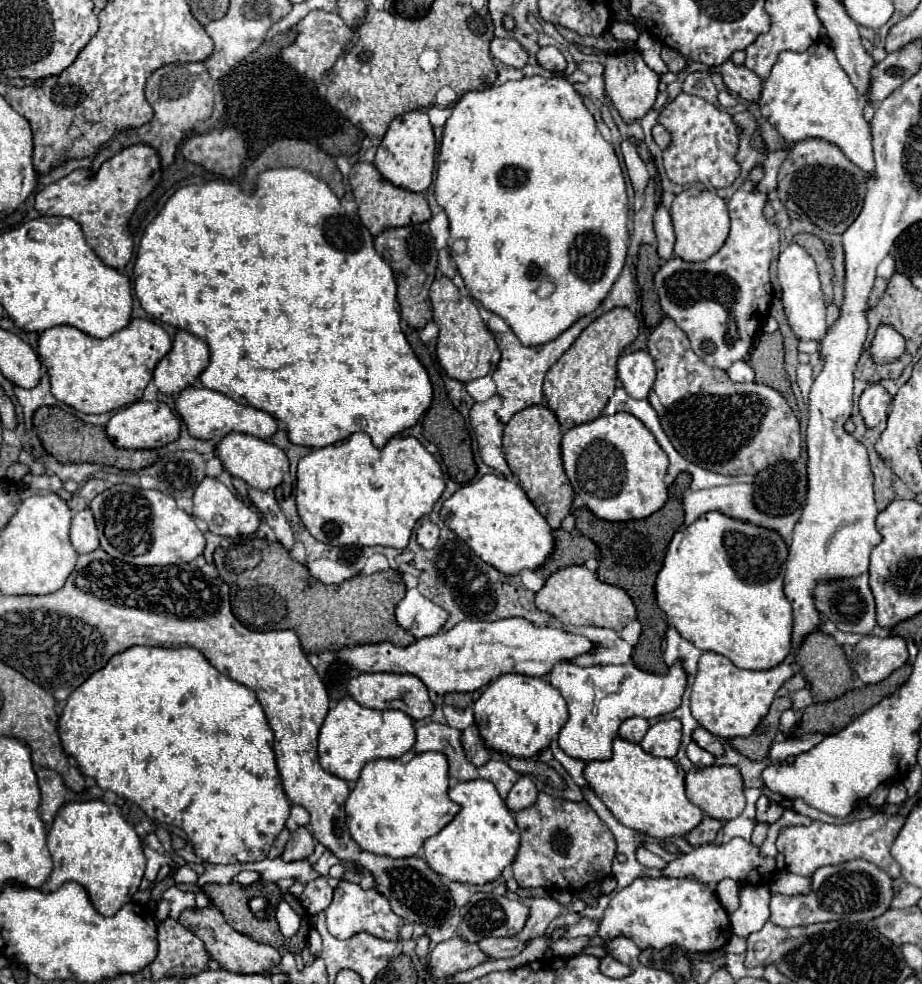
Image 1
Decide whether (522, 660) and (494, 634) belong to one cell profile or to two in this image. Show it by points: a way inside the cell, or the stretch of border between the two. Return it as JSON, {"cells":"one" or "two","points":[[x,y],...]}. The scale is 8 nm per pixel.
{"cells":"one","points":[[528,647]]}

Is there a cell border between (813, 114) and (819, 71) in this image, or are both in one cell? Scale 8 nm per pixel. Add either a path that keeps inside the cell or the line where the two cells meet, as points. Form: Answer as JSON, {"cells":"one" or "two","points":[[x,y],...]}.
{"cells":"one","points":[[813,92]]}

